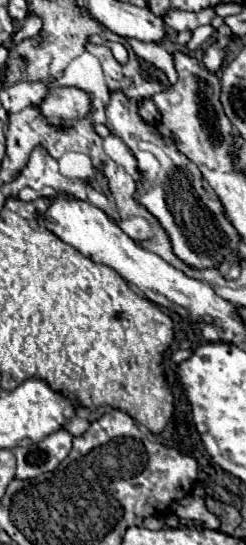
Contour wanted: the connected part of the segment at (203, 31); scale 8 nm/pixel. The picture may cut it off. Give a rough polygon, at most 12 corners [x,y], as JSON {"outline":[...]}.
{"outline":[[209,24],[192,32],[186,52],[202,47],[216,32]]}

